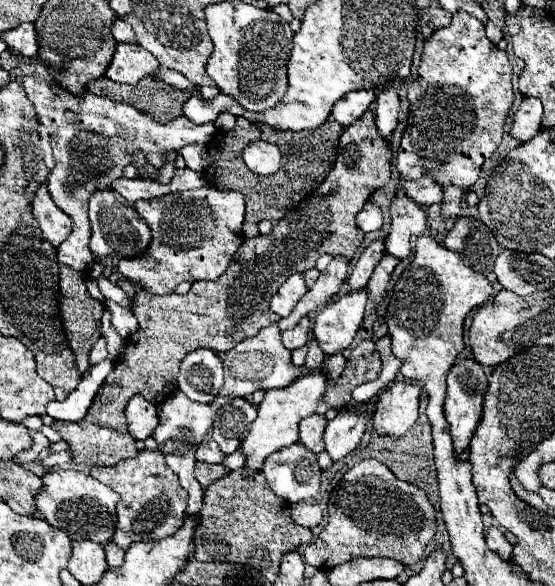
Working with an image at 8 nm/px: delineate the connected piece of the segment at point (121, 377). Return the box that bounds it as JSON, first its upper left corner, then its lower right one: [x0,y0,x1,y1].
[54,111,392,467]

